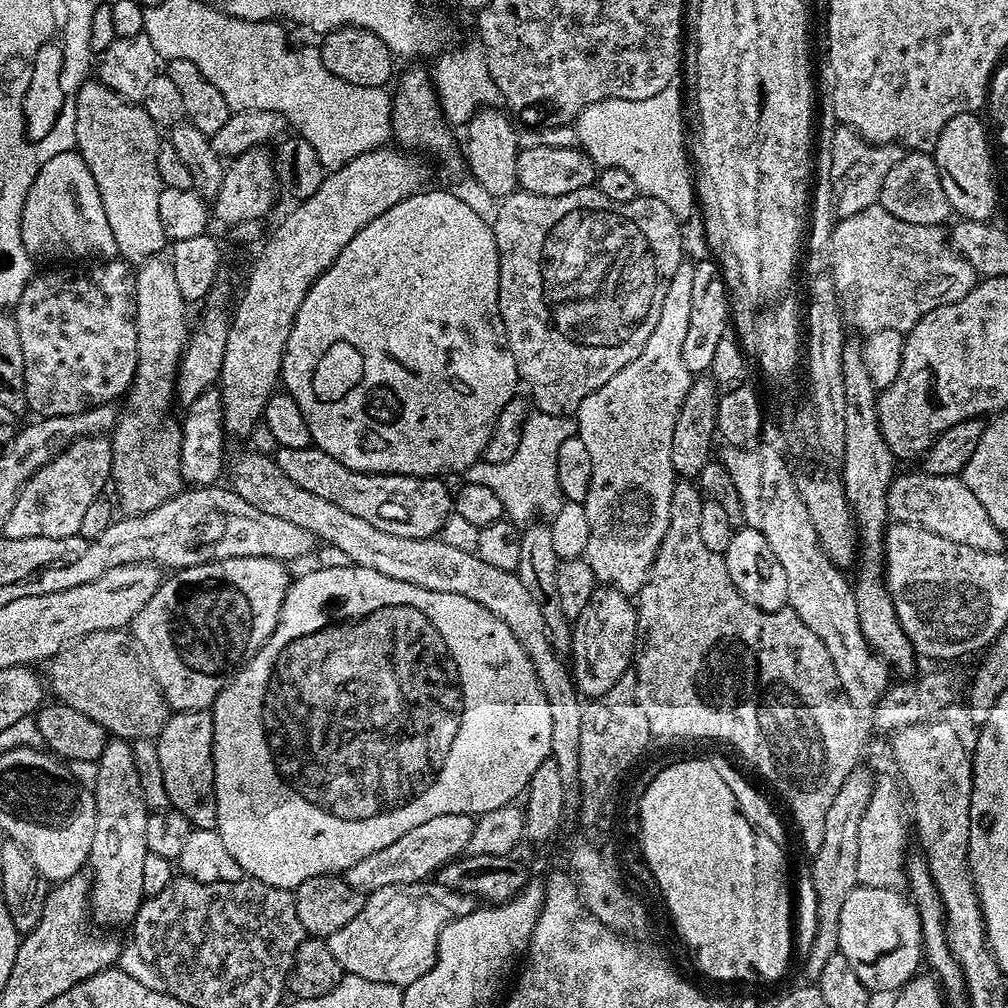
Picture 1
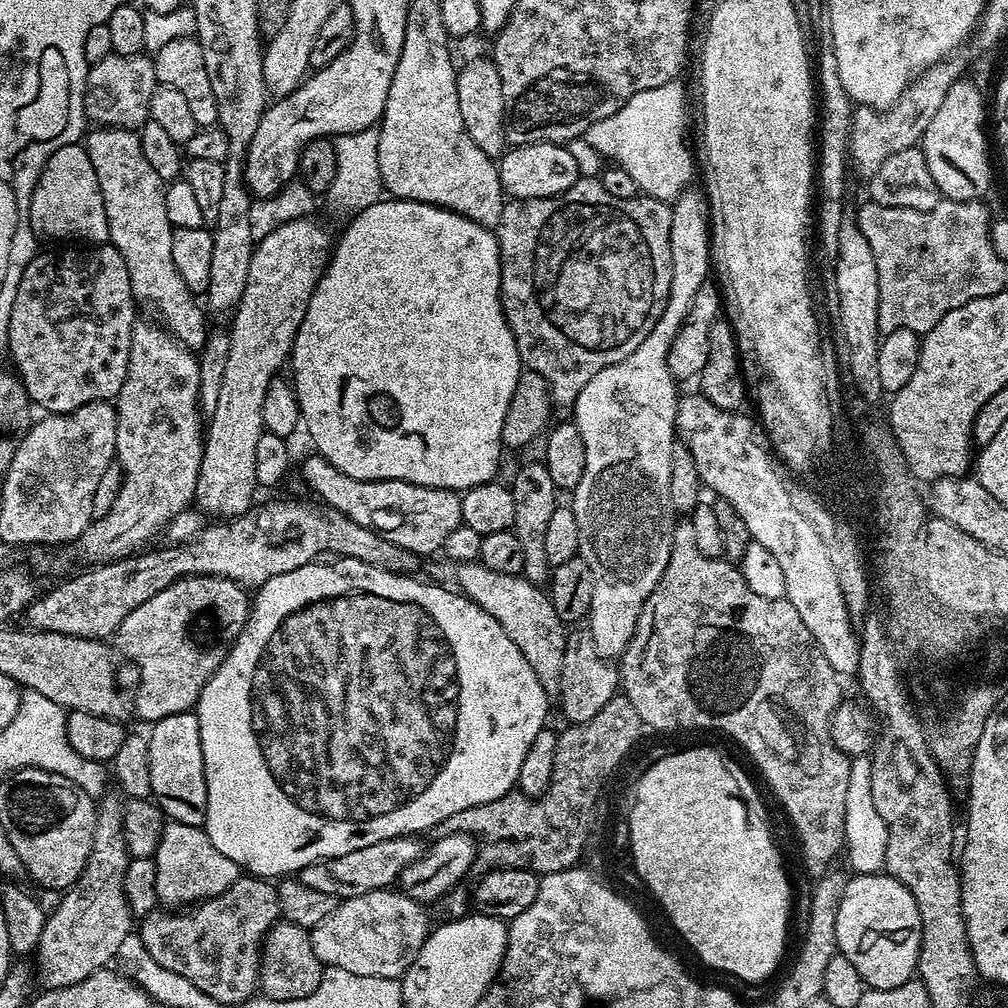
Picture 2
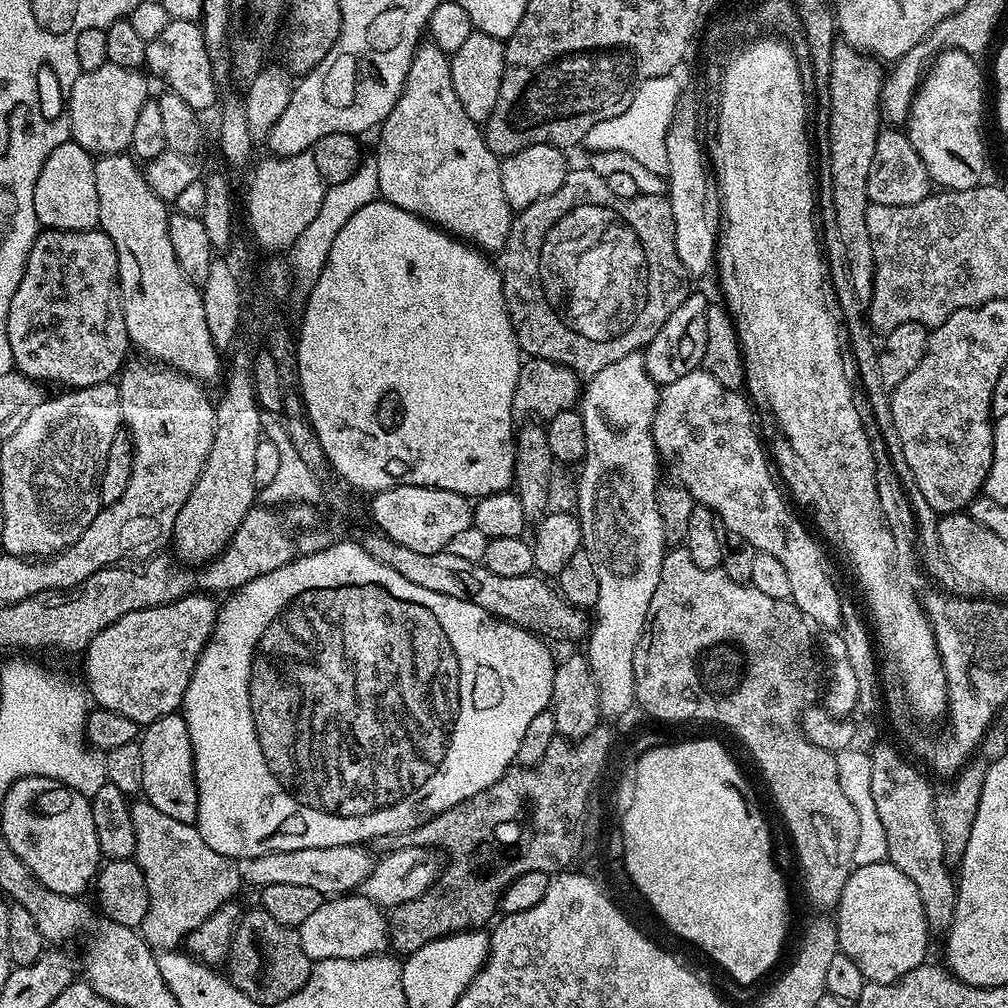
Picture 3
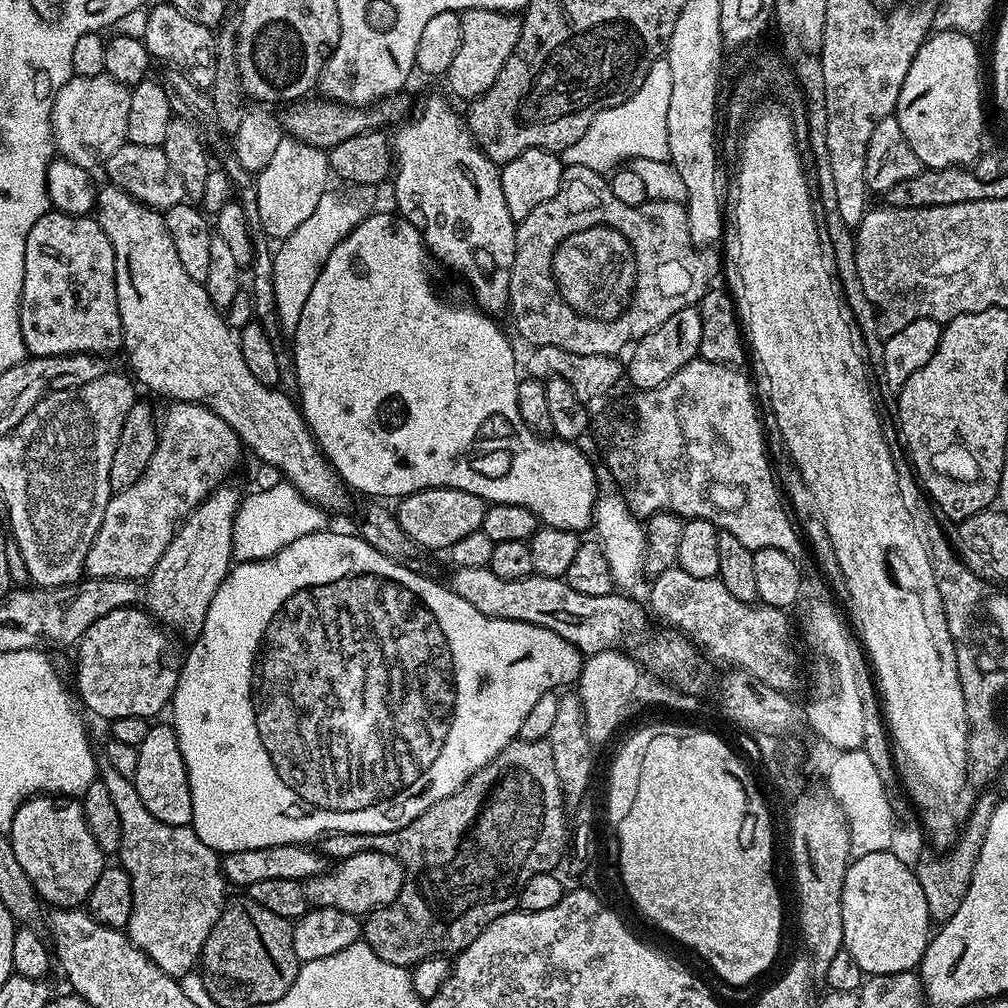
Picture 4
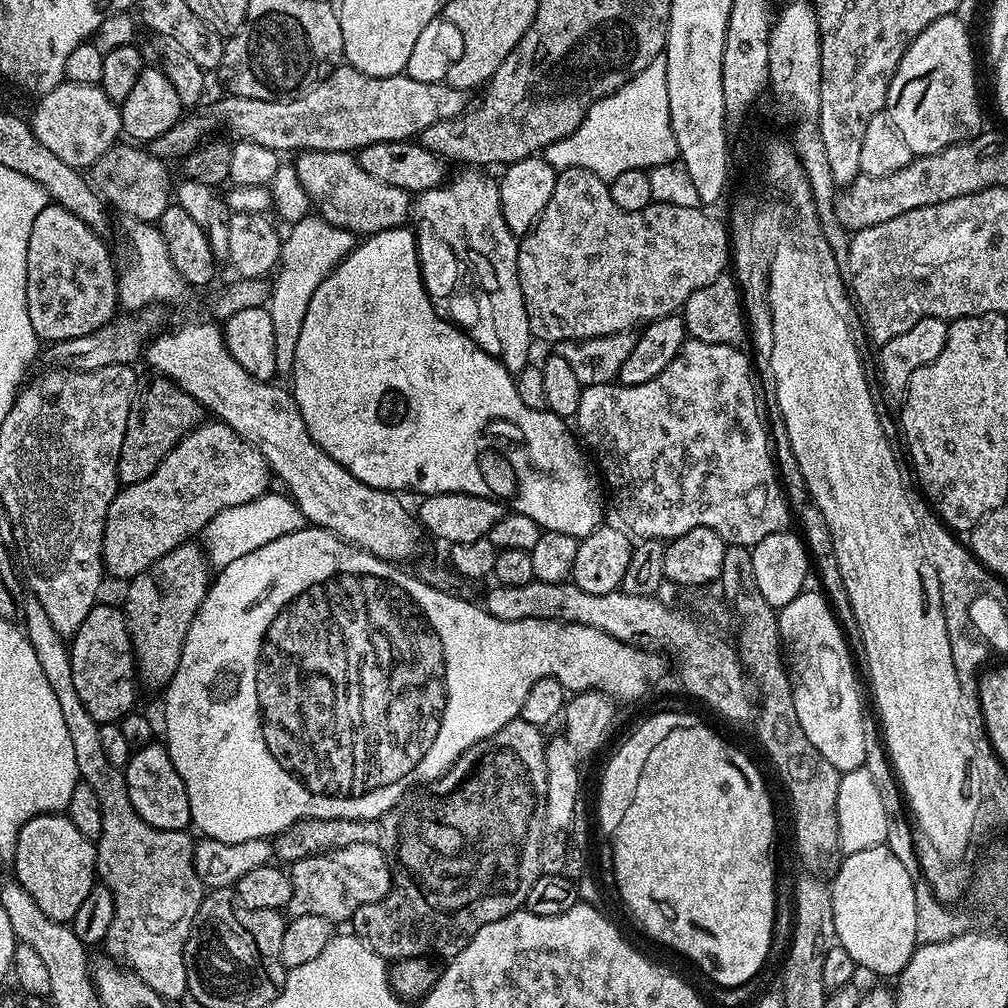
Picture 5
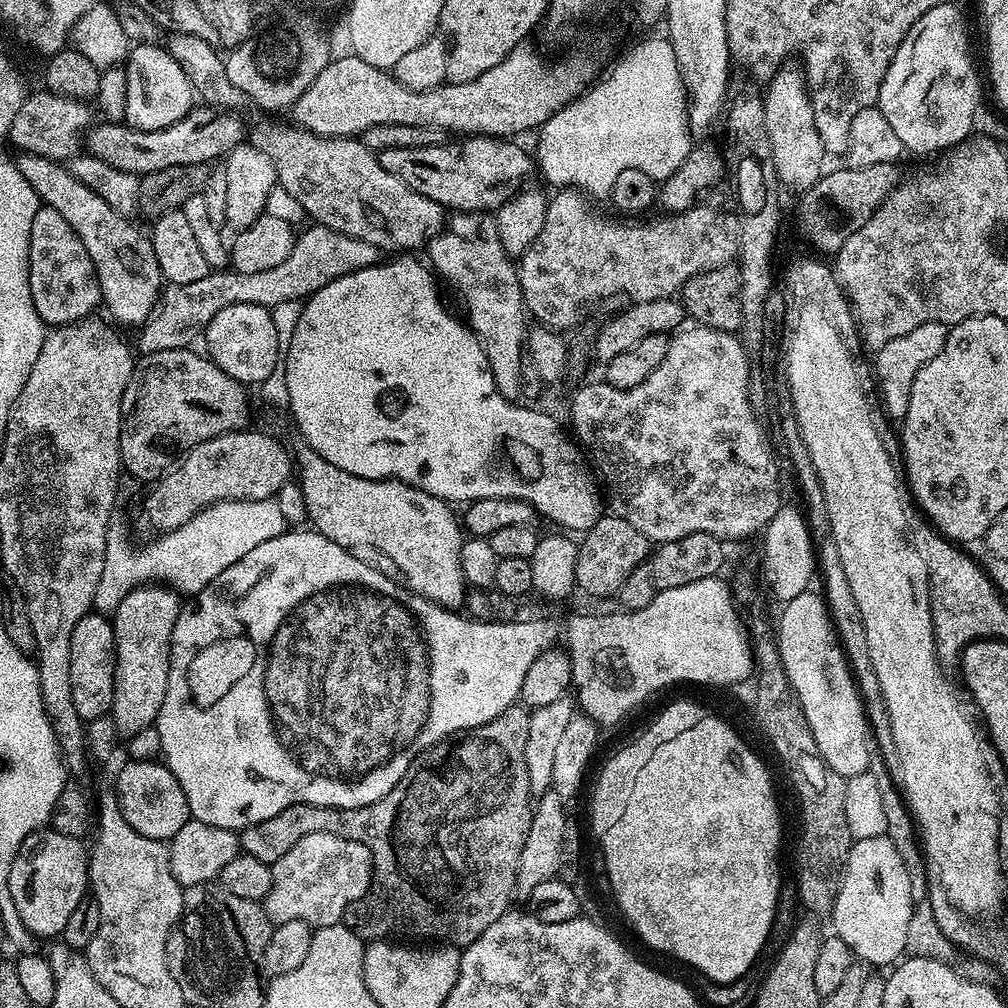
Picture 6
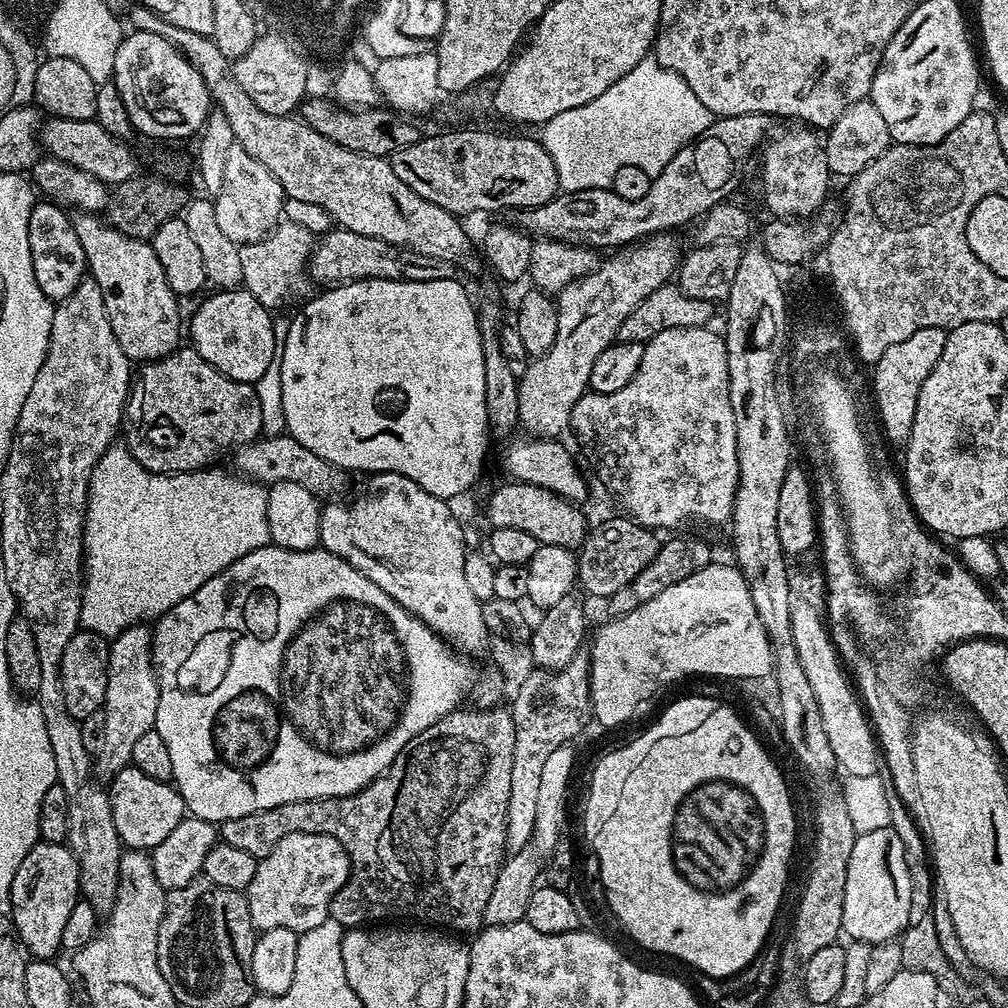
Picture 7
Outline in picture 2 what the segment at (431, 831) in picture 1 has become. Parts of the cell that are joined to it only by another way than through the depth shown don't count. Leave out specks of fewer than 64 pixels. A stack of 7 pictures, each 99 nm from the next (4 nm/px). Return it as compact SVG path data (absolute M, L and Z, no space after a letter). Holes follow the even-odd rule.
M415 835L395 836L382 842L374 842L371 846L362 846L362 850L350 850L350 854L342 854L338 858L319 860L306 866L298 873L298 879L306 886L330 894L338 902L358 898L358 894L370 894L370 890L392 888L399 881L401 874L422 854L422 847Z

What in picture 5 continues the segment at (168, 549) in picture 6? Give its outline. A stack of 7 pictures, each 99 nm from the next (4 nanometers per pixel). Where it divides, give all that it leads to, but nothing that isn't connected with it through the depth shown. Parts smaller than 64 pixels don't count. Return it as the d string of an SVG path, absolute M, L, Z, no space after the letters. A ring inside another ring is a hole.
M275 490L254 498L254 502L246 502L242 506L230 506L218 514L202 533L202 547L208 557L209 565L219 570L230 566L230 562L250 554L250 550L258 550L258 546L266 546L266 542L274 542L274 538L282 538L286 534L294 534L305 527L306 521L302 510L296 505L291 495L279 496Z

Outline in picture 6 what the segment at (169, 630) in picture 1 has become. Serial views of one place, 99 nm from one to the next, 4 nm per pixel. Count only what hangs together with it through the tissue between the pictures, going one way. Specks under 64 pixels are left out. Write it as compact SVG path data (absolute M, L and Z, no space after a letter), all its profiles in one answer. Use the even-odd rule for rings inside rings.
M93 610L80 619L78 626L74 626L74 634L70 638L70 690L74 694L74 710L78 710L78 714L86 722L109 715L112 711L115 685L116 643L112 621L107 615Z

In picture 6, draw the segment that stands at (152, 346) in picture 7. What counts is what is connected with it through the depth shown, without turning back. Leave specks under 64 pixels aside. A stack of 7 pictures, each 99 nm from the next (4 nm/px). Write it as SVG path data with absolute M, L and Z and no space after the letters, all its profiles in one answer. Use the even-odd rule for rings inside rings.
M20 152L15 157L16 169L30 182L34 194L47 207L58 210L66 222L82 238L82 246L94 262L96 277L100 283L103 307L120 324L139 326L148 323L162 291L162 277L158 258L154 258L152 241L132 225L127 216L118 214L88 186L82 186L74 174L61 161L42 158L38 154Z

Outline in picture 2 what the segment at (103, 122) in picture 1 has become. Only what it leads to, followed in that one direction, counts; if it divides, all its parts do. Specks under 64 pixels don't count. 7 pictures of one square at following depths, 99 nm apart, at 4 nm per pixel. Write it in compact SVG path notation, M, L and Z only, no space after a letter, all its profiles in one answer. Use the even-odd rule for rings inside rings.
M96 126L87 133L86 147L90 162L98 174L98 186L106 206L108 238L118 254L122 254L126 270L130 270L134 298L137 302L144 303L145 300L152 304L153 310L160 315L159 323L187 348L203 348L205 309L196 305L199 304L197 297L192 295L186 282L182 282L182 274L178 274L174 266L170 251L173 227L170 218L166 218L166 182L158 178L150 162L146 162L139 135L126 128Z

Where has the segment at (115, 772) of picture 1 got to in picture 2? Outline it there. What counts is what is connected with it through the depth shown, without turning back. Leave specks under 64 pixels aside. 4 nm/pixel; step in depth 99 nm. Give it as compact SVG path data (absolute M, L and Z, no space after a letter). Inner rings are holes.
M108 794L99 801L96 809L96 829L94 842L90 846L90 858L86 858L86 866L82 874L63 893L60 905L51 909L46 926L42 930L42 938L34 953L34 972L38 977L41 989L74 986L74 982L82 982L90 978L99 968L107 968L120 955L123 940L134 932L132 907L128 904L128 894L124 883L128 877L128 847L122 830L125 801L119 795Z

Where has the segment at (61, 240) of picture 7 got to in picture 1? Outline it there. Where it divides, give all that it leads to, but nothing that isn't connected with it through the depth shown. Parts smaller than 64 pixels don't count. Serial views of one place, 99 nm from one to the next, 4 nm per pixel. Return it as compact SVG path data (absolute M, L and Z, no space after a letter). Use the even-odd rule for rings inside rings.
M123 258L92 262L87 266L60 266L49 272L37 271L29 280L22 294L14 305L14 315L18 326L18 339L22 342L22 358L24 359L24 377L26 378L26 404L36 411L37 417L45 416L73 416L85 412L88 408L97 408L99 404L112 404L123 397L132 386L136 376L136 347L138 334L136 333L136 274L133 265Z

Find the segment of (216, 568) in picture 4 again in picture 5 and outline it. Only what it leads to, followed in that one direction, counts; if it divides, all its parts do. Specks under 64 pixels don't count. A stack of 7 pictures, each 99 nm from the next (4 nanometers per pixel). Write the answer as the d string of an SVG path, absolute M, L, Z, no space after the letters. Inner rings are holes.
M196 542L178 545L174 550L170 550L165 556L154 561L146 570L142 570L142 574L133 576L127 581L128 593L124 596L122 611L128 617L132 653L136 655L138 676L143 683L145 680L148 684L167 685L178 670L182 658L182 646L186 642L186 630L190 630L190 622L194 622L194 614L198 614L198 606L202 606L202 598L206 598L209 583L208 557L203 547Z

